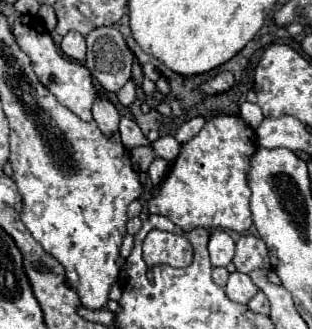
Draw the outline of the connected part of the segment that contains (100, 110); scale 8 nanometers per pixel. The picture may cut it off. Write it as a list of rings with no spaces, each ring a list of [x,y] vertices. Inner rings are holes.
[[[101,95],[97,97],[97,101],[93,105],[93,119],[105,137],[111,137],[119,131],[119,111],[115,109],[115,105],[109,99],[105,99]]]

